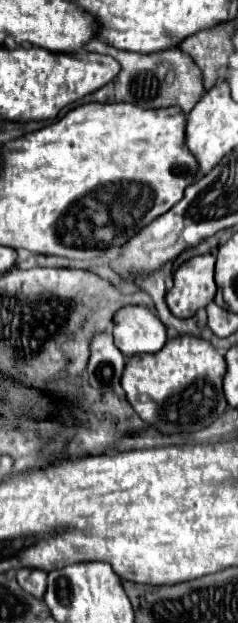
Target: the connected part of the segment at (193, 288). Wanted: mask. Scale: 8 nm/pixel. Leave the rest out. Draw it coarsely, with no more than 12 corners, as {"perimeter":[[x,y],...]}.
{"perimeter":[[203,254],[175,270],[165,302],[191,318],[215,296],[215,256]]}

